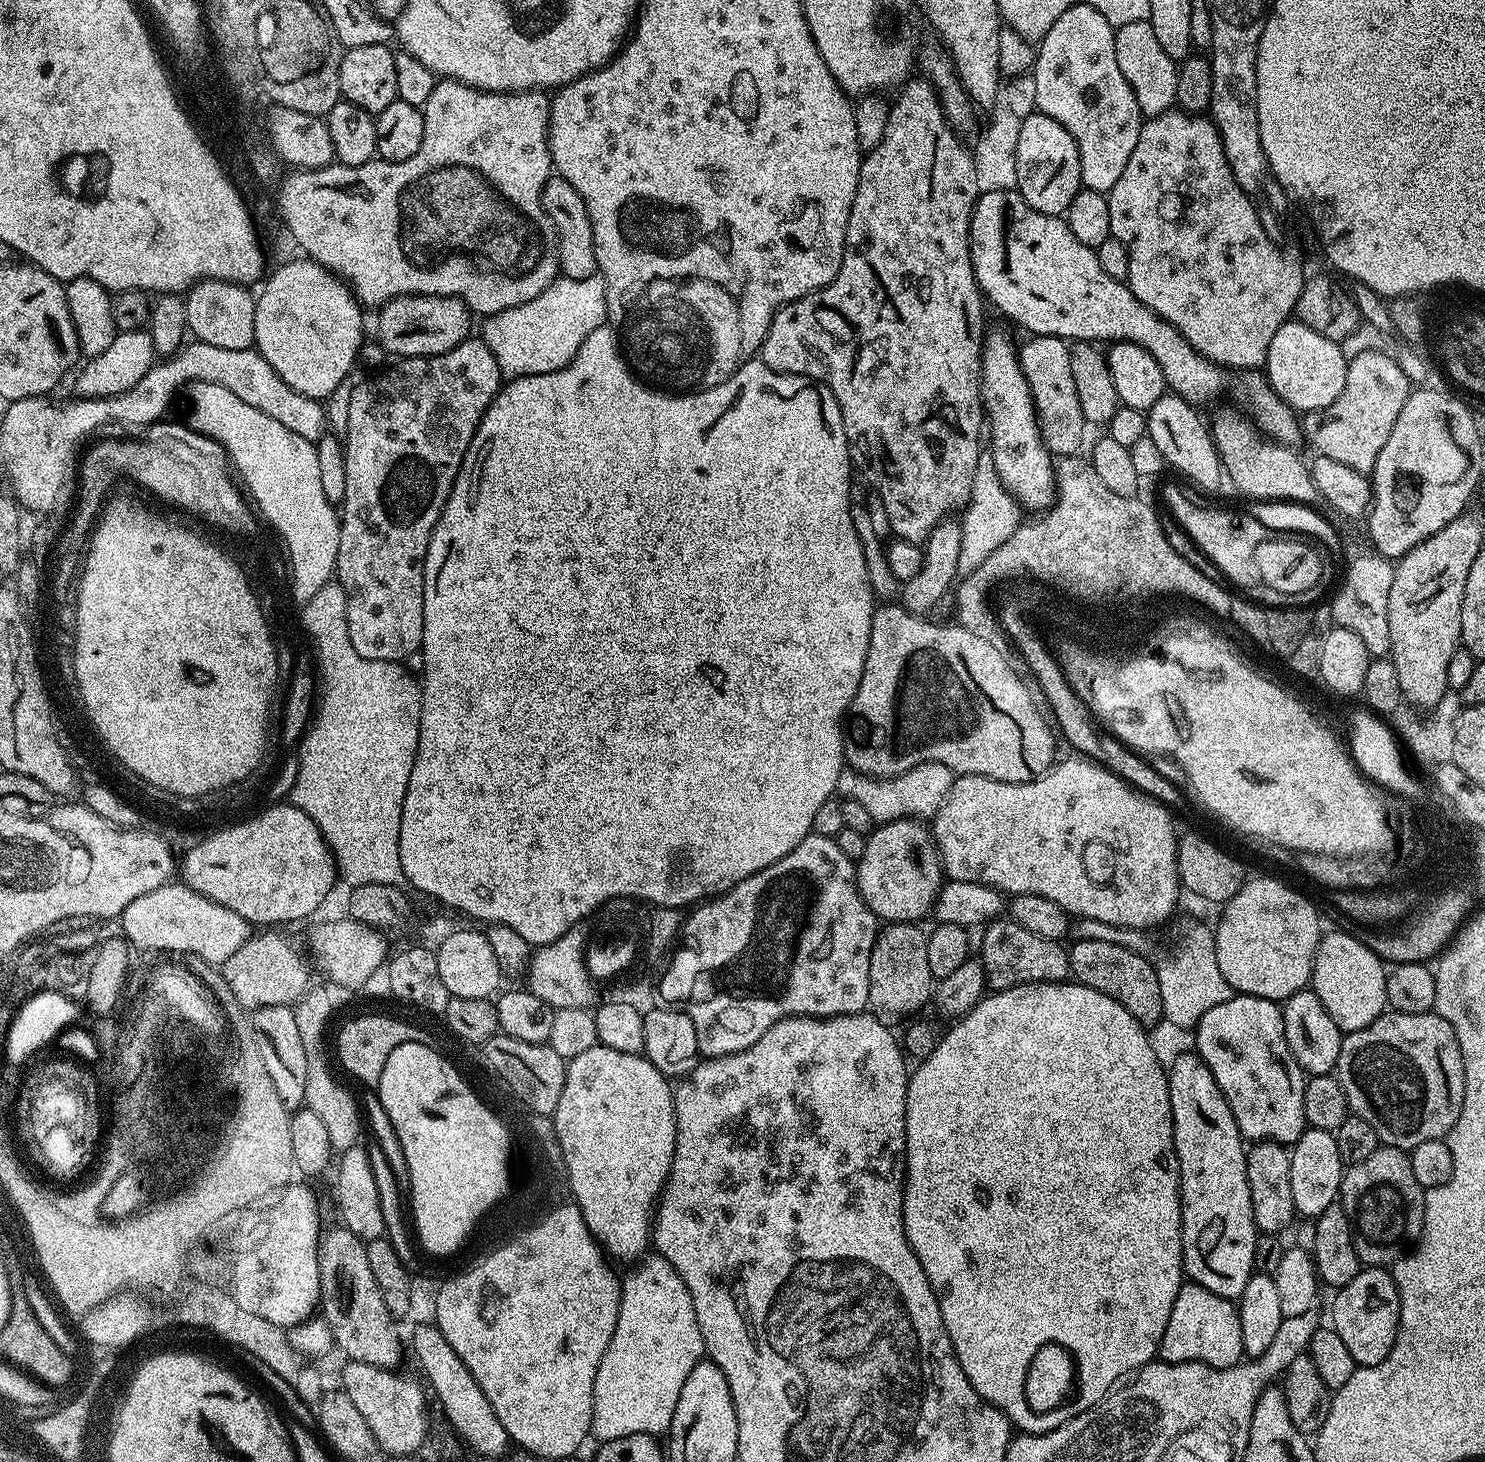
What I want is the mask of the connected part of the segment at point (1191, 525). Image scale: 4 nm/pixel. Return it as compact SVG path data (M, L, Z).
M1176 484L1164 488L1164 504L1176 524L1196 543L1196 548L1229 580L1240 588L1257 587L1260 584L1258 562L1254 562L1254 550L1269 539L1270 532L1250 514L1227 512L1224 508L1203 508L1195 504Z

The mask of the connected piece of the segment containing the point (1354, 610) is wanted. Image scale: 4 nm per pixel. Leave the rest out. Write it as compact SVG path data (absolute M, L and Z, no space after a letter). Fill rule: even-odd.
M1379 554L1372 556L1356 556L1348 564L1344 572L1344 581L1336 592L1336 597L1330 600L1332 619L1335 627L1354 630L1358 638L1366 646L1369 657L1387 657L1392 651L1390 644L1390 586L1394 586L1394 574L1396 573L1393 561L1387 560Z

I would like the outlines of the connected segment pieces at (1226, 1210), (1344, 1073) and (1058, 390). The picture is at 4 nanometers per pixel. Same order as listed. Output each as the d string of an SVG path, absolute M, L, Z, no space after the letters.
M1188 1050L1181 1056L1176 1056L1166 1068L1168 1074L1168 1089L1170 1090L1170 1106L1172 1107L1172 1121L1174 1122L1174 1146L1176 1147L1176 1157L1180 1163L1180 1237L1182 1238L1182 1254L1184 1255L1184 1271L1187 1279L1194 1284L1201 1284L1206 1290L1214 1294L1224 1296L1230 1301L1235 1301L1246 1290L1246 1282L1254 1274L1254 1246L1256 1245L1256 1223L1252 1213L1252 1203L1250 1202L1250 1182L1246 1178L1246 1141L1241 1136L1238 1126L1234 1122L1234 1114L1222 1094L1218 1090L1218 1082L1214 1082L1214 1074L1210 1074L1210 1066L1201 1056L1197 1056L1195 1051Z
M1395 1010L1370 1022L1362 1030L1347 1033L1341 1039L1338 1062L1334 1075L1346 1090L1349 1109L1355 1115L1366 1118L1378 1134L1381 1145L1389 1148L1411 1150L1422 1146L1422 1142L1442 1140L1458 1122L1464 1097L1464 1059L1458 1046L1458 1038L1446 1022L1435 1011L1422 1014L1406 1014Z
M1032 336L1024 345L1019 345L1018 351L1044 444L1053 457L1077 455L1084 440L1086 421L1082 414L1082 402L1078 402L1078 389L1074 386L1074 370L1070 368L1072 350L1069 341L1061 340L1058 336Z

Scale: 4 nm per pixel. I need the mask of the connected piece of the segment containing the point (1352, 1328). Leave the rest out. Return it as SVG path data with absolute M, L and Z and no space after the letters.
M1364 1266L1348 1285L1339 1289L1332 1300L1331 1327L1342 1338L1357 1366L1382 1362L1396 1345L1400 1329L1400 1295L1391 1271L1384 1266Z

